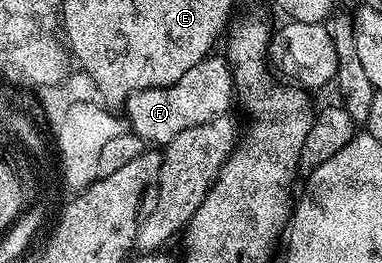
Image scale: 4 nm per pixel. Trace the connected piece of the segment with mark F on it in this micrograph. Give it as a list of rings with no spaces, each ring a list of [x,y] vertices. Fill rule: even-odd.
[[[211,55],[206,57],[192,71],[180,75],[176,83],[166,85],[162,89],[145,89],[127,97],[125,120],[129,132],[142,138],[143,142],[155,141],[155,146],[165,147],[180,131],[188,131],[188,127],[200,127],[200,123],[208,123],[213,117],[229,114],[230,100],[234,97],[236,82],[225,56]]]

